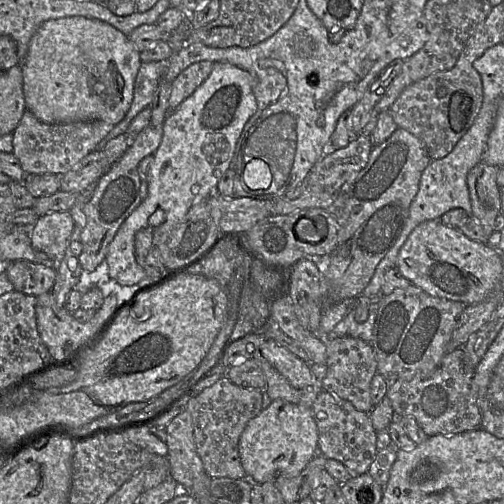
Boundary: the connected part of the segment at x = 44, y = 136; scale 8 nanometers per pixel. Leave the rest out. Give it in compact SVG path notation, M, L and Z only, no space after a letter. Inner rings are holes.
M25 109L19 125L13 132L12 153L19 159L23 170L29 175L63 175L95 151L97 145L113 127L113 124L100 120L47 124Z

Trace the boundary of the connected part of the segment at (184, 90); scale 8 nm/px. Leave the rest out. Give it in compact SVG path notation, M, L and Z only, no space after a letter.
M196 62L183 70L171 83L170 112L174 111L210 75L215 62Z

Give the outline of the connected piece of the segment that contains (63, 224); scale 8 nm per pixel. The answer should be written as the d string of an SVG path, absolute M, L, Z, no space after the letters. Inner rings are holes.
M70 211L51 212L41 216L30 227L34 249L44 252L53 262L61 262L74 229Z

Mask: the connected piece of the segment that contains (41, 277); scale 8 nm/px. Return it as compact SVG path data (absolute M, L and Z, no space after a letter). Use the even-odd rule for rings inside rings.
M28 260L11 262L5 271L15 291L36 297L51 292L57 273L54 266Z

